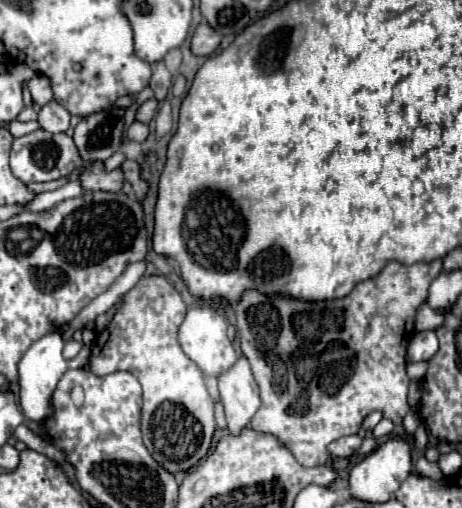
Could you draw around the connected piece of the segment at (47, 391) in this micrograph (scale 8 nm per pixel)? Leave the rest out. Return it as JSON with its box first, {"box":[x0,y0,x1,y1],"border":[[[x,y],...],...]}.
{"box":[18,331,90,423],"border":[[[54,331],[52,335],[46,335],[42,339],[38,339],[28,351],[26,355],[20,359],[18,363],[18,385],[20,385],[20,407],[22,407],[22,413],[28,421],[38,421],[42,423],[44,419],[50,419],[54,417],[54,405],[52,405],[52,395],[56,391],[56,385],[58,381],[62,379],[62,375],[70,369],[70,367],[84,367],[88,365],[88,355],[90,355],[90,349],[88,347],[82,347],[82,351],[78,353],[76,359],[72,361],[66,361],[64,355],[62,355],[62,347],[64,347],[64,339],[58,331]]]}

